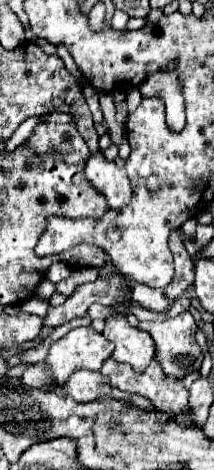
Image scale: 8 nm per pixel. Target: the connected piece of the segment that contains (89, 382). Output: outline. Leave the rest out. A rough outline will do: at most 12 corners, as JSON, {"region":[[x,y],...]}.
{"region":[[78,370],[62,394],[90,402],[110,392],[108,384],[96,386],[100,372]]}

